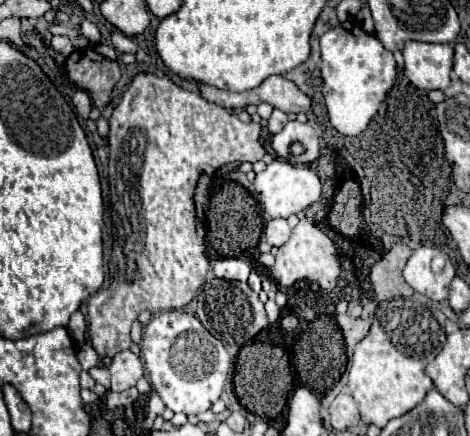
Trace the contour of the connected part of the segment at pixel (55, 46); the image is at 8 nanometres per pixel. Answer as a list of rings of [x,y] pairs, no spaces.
[[[63,35],[53,37],[49,45],[51,45],[51,49],[53,49],[53,51],[57,51],[57,53],[61,53],[61,55],[65,55],[65,57],[75,49],[75,47],[73,47],[73,43],[71,43],[71,39],[69,39],[69,37],[63,37]]]

